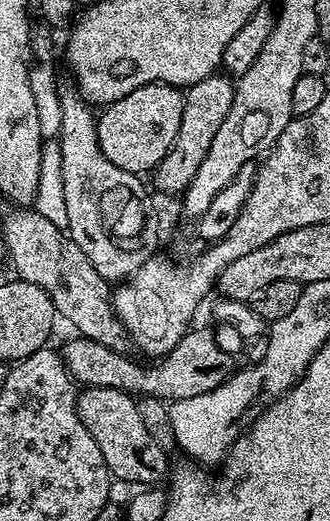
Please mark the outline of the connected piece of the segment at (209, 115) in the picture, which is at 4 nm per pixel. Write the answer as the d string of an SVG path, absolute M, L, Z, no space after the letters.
M223 73L205 77L186 88L177 141L153 172L157 190L164 191L167 195L176 194L175 196L186 191L193 177L197 177L197 169L201 161L205 161L205 153L209 153L209 145L213 145L213 137L217 137L217 129L221 129L221 121L225 121L225 116L233 105L234 96L235 83Z

